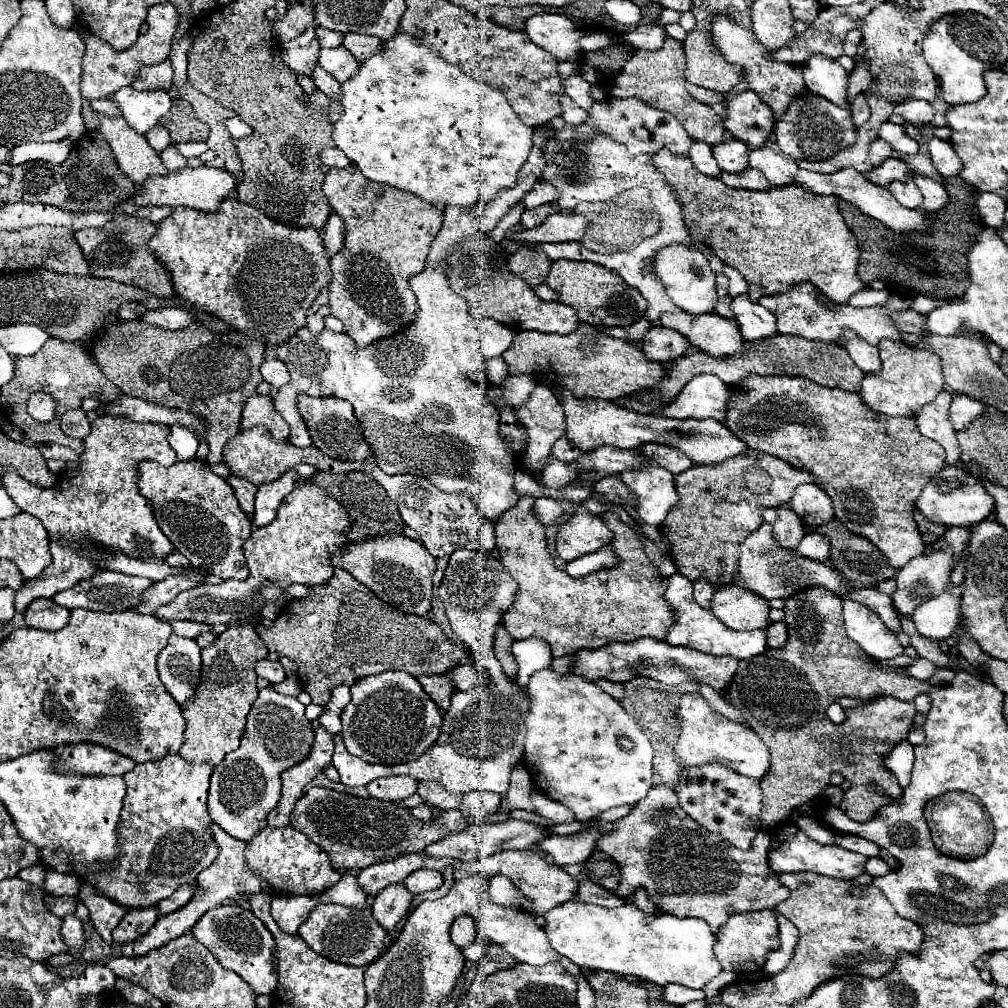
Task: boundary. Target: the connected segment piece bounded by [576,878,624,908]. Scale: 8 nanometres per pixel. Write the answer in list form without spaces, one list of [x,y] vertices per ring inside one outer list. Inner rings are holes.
[[[584,878],[580,882],[578,892],[576,892],[576,900],[598,904],[598,906],[604,906],[604,908],[618,908],[618,906],[624,904],[624,900],[620,896],[616,896],[610,890],[604,890],[604,888],[596,886],[596,882],[592,882],[590,878]]]

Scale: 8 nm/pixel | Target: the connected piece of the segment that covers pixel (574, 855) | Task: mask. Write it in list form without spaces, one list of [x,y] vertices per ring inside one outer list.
[[[592,826],[578,834],[544,838],[536,846],[540,850],[548,852],[548,862],[552,862],[556,866],[566,866],[566,864],[586,862],[588,854],[592,854],[596,850],[596,842],[602,834],[604,834],[604,830],[600,830],[600,826]]]

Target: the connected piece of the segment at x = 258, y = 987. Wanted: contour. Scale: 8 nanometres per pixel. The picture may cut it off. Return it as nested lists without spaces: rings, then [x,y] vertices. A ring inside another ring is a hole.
[[[236,904],[216,906],[208,910],[192,928],[192,936],[204,944],[212,956],[226,968],[236,972],[244,982],[248,982],[254,990],[254,994],[270,994],[276,984],[276,944],[270,934],[270,930],[248,910]]]

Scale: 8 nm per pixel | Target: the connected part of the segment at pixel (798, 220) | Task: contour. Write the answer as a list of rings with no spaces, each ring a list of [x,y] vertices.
[[[668,150],[652,154],[652,164],[672,184],[672,190],[678,194],[684,222],[692,238],[704,242],[724,264],[736,268],[746,278],[750,286],[748,296],[752,302],[758,302],[762,296],[786,294],[788,288],[800,282],[812,282],[836,304],[846,304],[852,294],[866,288],[866,284],[858,278],[860,248],[854,234],[844,224],[844,218],[838,208],[840,200],[836,196],[812,194],[802,186],[770,188],[766,176],[754,168],[746,168],[744,172],[738,174],[722,172],[720,179],[704,176],[696,170],[696,166],[692,166],[692,162],[688,162],[686,158],[672,156]]]

